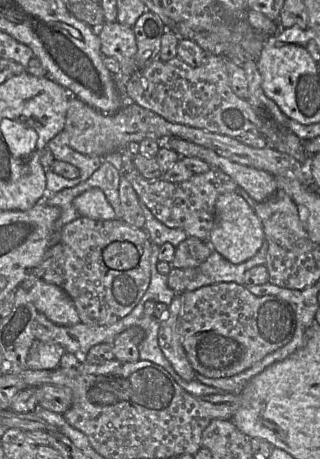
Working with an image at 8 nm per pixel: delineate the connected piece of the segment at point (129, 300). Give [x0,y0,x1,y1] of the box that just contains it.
[41,216,151,325]

